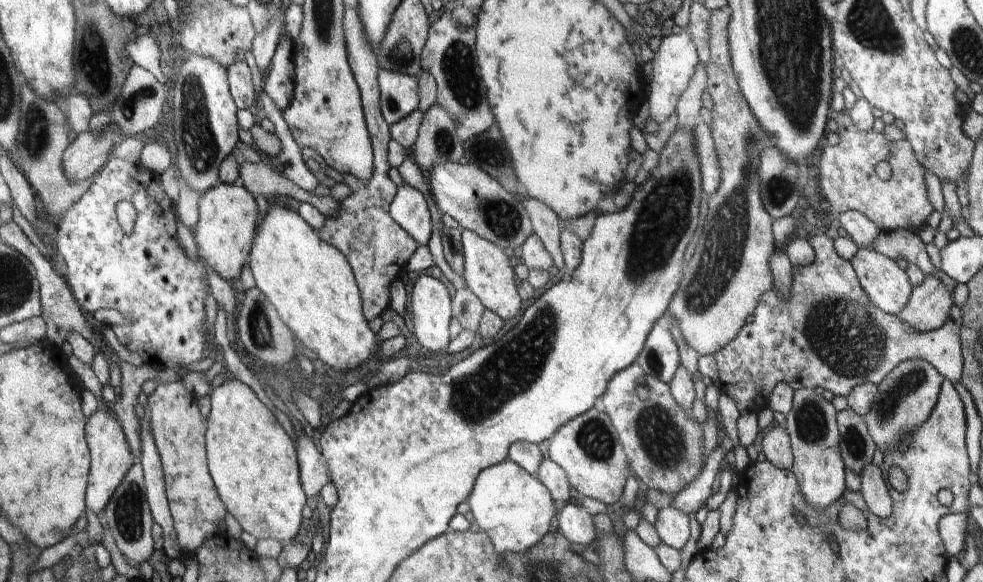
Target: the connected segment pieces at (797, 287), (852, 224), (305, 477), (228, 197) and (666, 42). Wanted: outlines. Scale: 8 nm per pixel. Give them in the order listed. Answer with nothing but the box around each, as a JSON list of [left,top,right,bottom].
[[714,235,963,412],[835,210,880,250],[295,436,330,498],[192,183,258,285],[646,30,700,124]]

